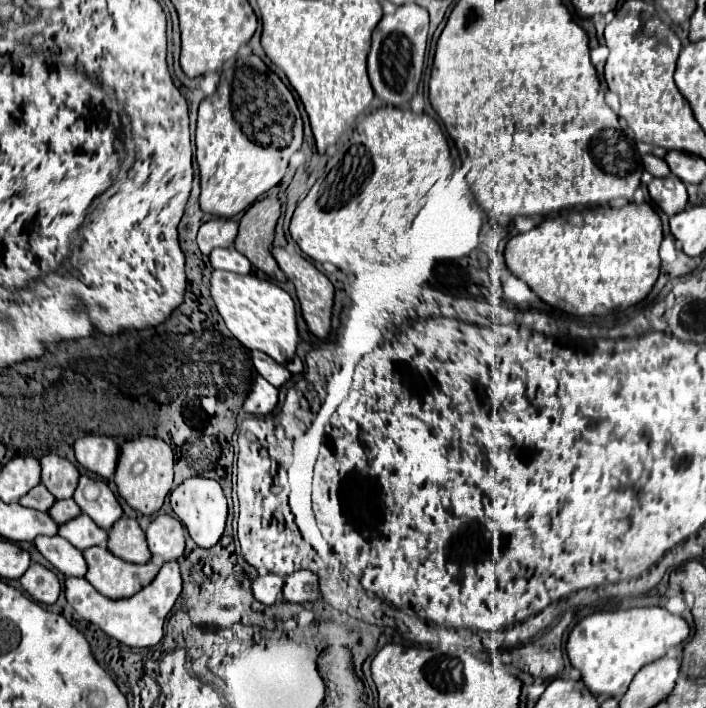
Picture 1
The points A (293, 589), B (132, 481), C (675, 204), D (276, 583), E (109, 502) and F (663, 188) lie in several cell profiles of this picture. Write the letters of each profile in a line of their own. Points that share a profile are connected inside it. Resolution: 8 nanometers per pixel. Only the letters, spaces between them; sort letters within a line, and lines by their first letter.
A
B
C F
D
E

